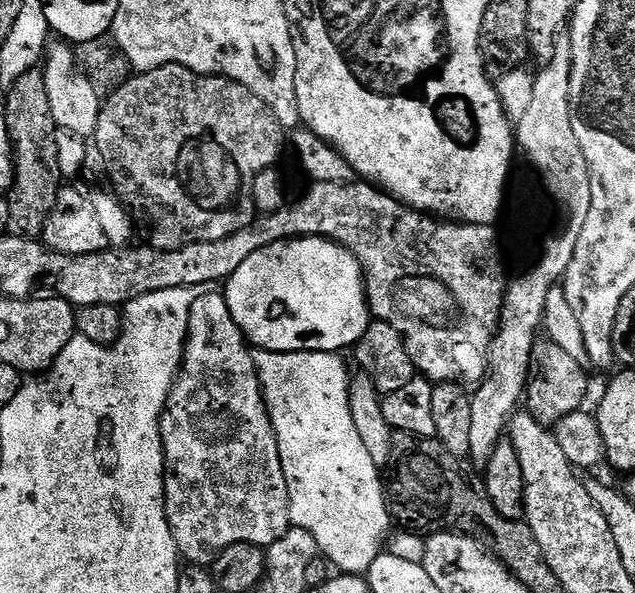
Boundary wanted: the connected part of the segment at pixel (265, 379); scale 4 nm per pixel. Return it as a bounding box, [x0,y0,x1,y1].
[261,351,393,575]

